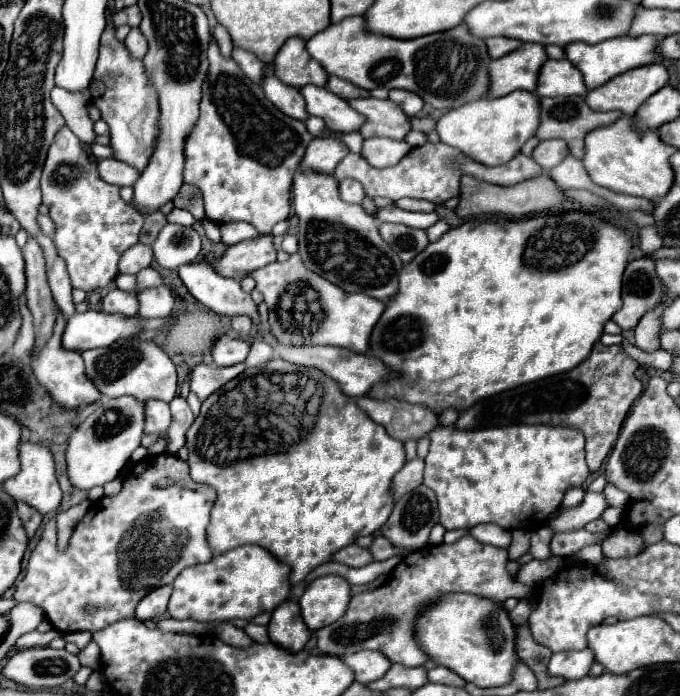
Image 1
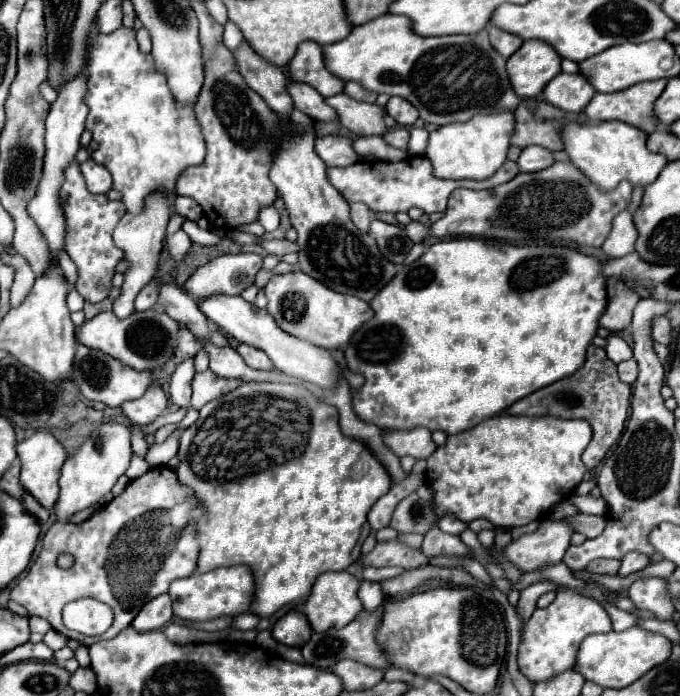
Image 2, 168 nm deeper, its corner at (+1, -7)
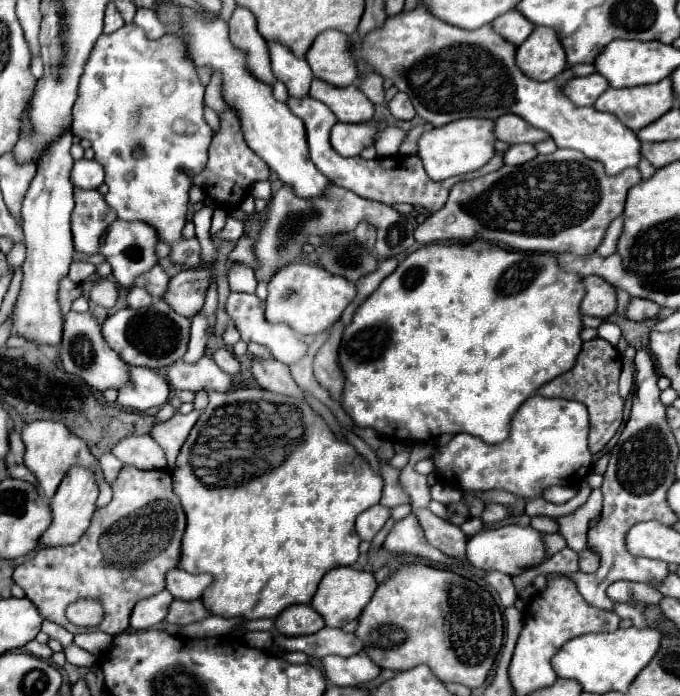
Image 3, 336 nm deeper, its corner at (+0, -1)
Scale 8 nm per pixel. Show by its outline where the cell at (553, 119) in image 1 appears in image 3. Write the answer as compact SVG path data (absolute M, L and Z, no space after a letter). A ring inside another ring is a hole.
M504 114L504 116L500 116L496 120L494 134L496 134L498 140L504 140L508 144L522 144L522 142L536 144L536 142L544 142L544 140L550 138L546 132L530 126L524 118L520 118L516 114Z

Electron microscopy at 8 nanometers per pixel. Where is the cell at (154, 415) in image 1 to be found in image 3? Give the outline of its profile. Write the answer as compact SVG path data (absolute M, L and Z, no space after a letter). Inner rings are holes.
M132 368L132 378L128 386L120 388L118 404L128 410L148 412L166 404L170 386L168 382L152 368Z

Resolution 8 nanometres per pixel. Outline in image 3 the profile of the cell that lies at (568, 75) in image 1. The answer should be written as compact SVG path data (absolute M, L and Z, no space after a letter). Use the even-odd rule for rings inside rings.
M590 74L582 78L570 78L562 92L574 106L594 106L596 98L608 88L608 82L600 74Z

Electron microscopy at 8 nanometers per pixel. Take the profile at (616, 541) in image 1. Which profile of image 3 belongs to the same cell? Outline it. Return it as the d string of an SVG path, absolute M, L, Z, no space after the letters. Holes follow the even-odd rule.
M592 550L580 552L580 570L582 572L596 572L600 566L600 558Z

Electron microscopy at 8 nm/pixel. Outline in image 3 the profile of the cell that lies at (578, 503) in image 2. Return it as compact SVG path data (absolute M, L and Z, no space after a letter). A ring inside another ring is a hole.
M552 486L552 490L546 490L546 492L544 492L544 500L554 502L554 504L564 504L564 502L568 502L570 498L574 498L576 492L578 492L578 490L572 488L572 486Z

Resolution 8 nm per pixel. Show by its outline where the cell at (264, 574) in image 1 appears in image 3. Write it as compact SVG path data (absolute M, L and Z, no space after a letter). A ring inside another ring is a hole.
M174 568L166 574L166 588L168 592L176 598L176 600L184 600L184 602L192 602L192 600L200 600L204 590L210 588L210 584L214 582L212 574L188 574L180 568Z

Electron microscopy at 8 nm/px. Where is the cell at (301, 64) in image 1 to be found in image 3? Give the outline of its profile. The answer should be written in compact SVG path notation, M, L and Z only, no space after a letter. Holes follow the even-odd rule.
M338 30L322 32L306 52L314 76L332 86L344 86L340 82L356 82L356 62L348 58L348 36Z

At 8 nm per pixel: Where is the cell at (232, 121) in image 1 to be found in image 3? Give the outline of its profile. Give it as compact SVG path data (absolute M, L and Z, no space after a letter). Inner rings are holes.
M226 106L224 112L220 112L220 128L214 132L214 138L208 150L208 164L202 172L192 176L192 184L204 188L206 196L210 196L220 208L234 208L234 206L240 206L240 202L256 182L268 180L268 176L270 176L268 166L262 162L258 154L254 154L248 148L244 140L238 112Z

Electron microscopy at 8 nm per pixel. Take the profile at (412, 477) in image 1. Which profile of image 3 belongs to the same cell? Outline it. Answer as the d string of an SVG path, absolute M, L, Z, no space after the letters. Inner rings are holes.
M376 504L372 508L368 508L366 512L362 512L356 520L356 532L360 534L362 540L372 540L374 534L386 524L386 520L390 518L390 508Z

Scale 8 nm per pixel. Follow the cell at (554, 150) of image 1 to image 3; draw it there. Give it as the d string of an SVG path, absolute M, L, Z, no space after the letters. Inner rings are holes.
M514 144L504 154L504 162L508 166L520 166L524 162L530 162L536 156L538 156L538 152L536 152L536 148L532 144Z

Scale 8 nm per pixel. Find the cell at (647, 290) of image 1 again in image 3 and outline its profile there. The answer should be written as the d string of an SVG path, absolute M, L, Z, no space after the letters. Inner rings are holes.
M588 276L584 278L586 296L580 304L582 314L596 316L596 318L608 318L616 312L616 290L600 276Z

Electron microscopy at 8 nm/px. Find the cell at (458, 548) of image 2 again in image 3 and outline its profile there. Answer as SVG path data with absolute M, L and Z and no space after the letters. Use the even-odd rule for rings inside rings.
M512 524L512 526L486 530L474 538L470 538L466 544L466 558L476 568L498 570L498 572L516 576L516 574L522 574L522 572L546 562L548 546L544 542L544 532L540 532L532 526L514 526Z

